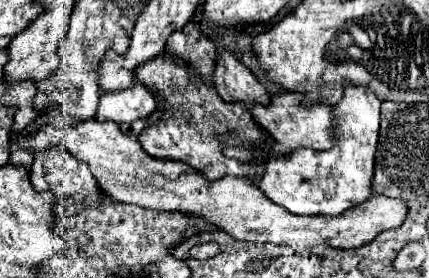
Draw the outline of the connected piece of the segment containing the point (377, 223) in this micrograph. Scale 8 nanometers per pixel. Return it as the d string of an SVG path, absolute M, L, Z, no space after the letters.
M59 114L37 134L29 138L19 136L17 144L25 150L43 150L61 144L77 160L89 164L89 170L93 172L99 188L105 194L113 196L113 200L161 212L189 212L219 226L235 240L287 244L291 248L309 248L315 244L329 244L333 248L359 248L371 242L377 234L399 228L405 222L409 210L405 200L379 194L339 216L295 216L285 208L273 204L257 186L253 186L245 178L225 176L217 182L207 182L203 176L197 176L197 172L187 164L149 156L147 152L143 152L141 144L123 134L117 124L97 122L95 118L73 124L73 118L69 118L67 114Z

